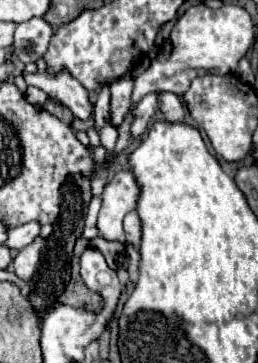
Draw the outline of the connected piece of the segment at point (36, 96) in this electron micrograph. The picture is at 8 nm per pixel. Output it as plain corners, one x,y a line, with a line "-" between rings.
28,86
25,95
28,102
38,106
41,106
41,105
43,106
43,104
48,99
48,96
44,91
34,86

